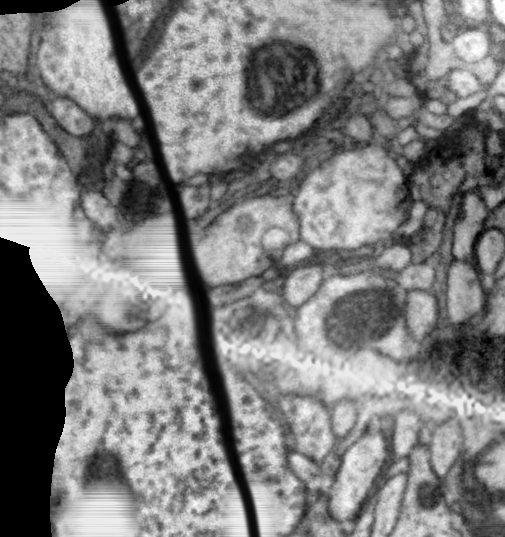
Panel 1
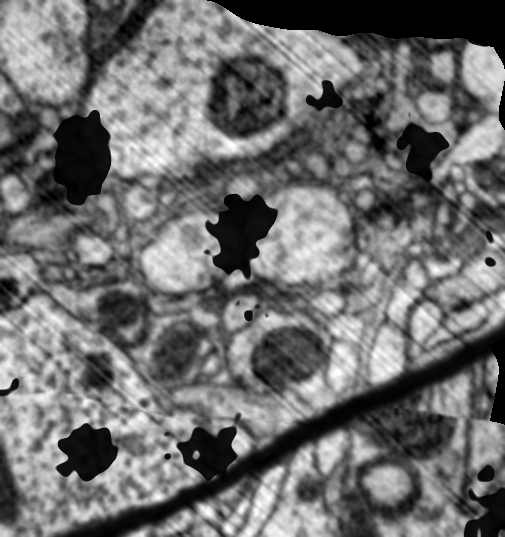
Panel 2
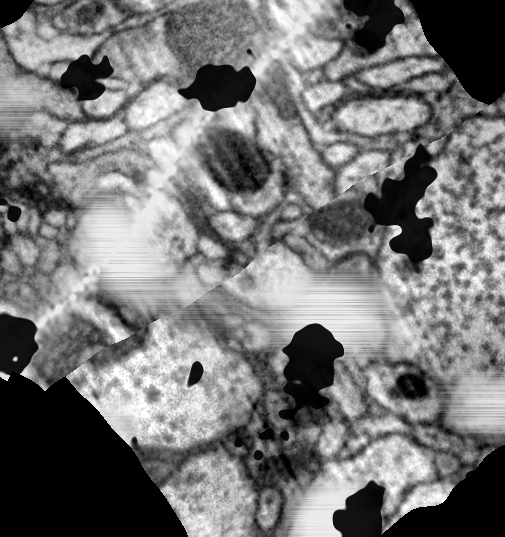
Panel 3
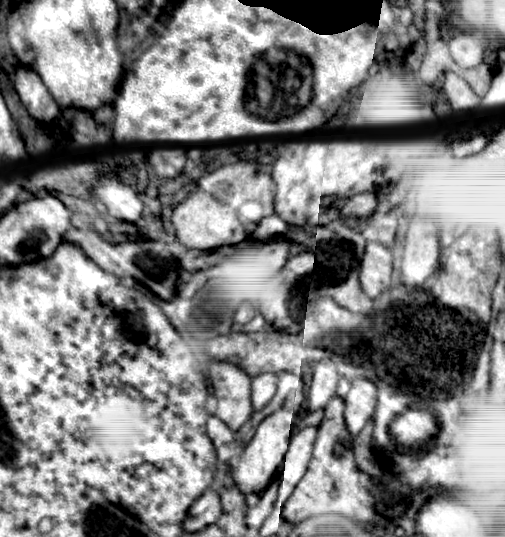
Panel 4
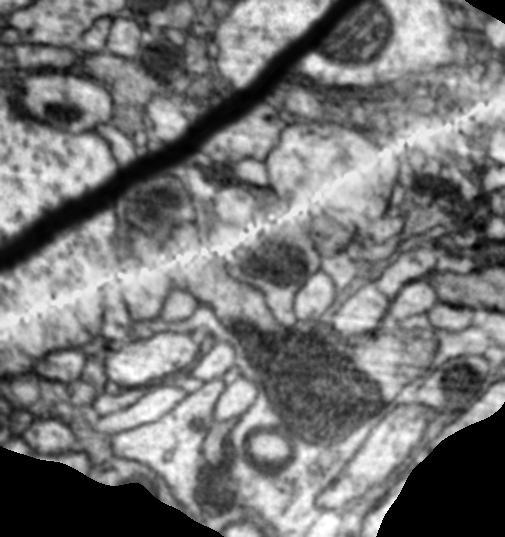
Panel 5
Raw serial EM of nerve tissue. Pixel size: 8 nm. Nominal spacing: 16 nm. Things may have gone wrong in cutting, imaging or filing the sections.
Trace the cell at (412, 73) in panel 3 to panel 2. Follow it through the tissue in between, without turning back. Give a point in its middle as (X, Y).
(264, 499)

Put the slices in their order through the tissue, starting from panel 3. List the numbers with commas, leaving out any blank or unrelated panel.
3, 1, 2, 4, 5

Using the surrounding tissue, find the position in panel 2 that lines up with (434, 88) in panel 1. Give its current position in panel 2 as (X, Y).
(392, 140)

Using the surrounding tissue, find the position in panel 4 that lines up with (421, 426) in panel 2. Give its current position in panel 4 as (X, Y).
(445, 370)

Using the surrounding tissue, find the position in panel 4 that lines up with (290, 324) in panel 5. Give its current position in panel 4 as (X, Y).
(368, 309)

